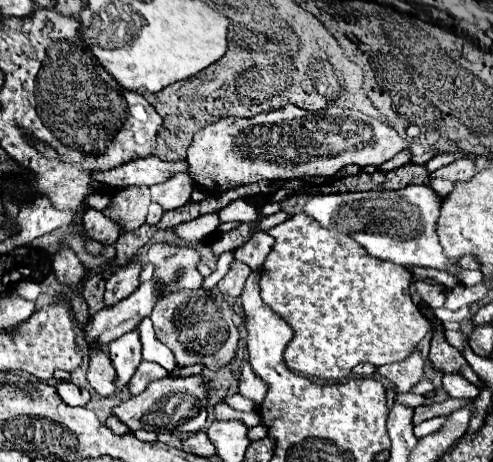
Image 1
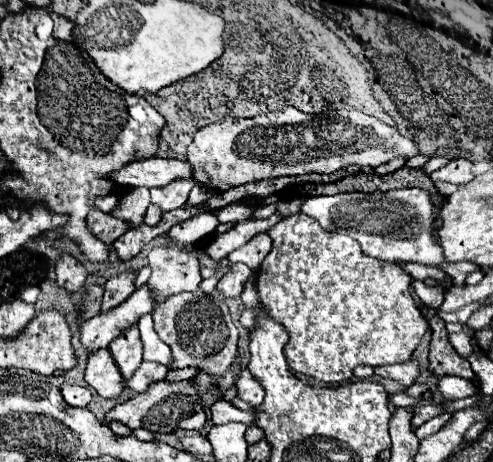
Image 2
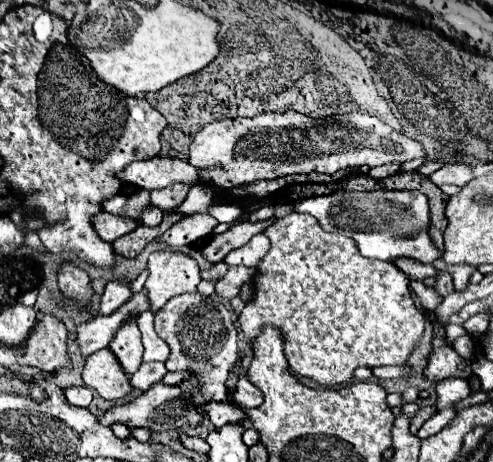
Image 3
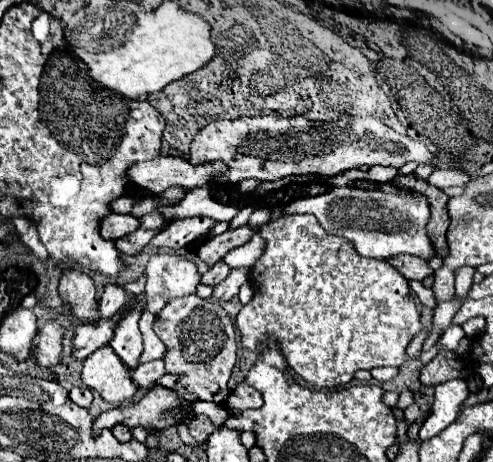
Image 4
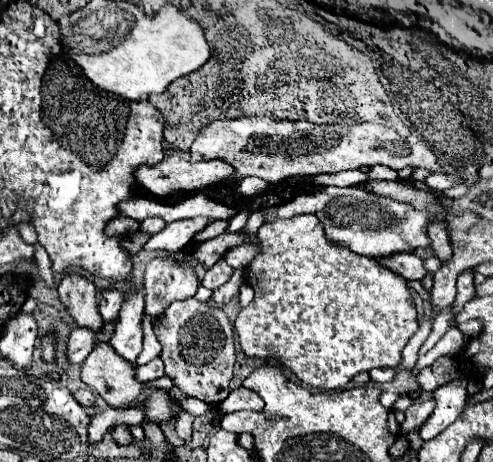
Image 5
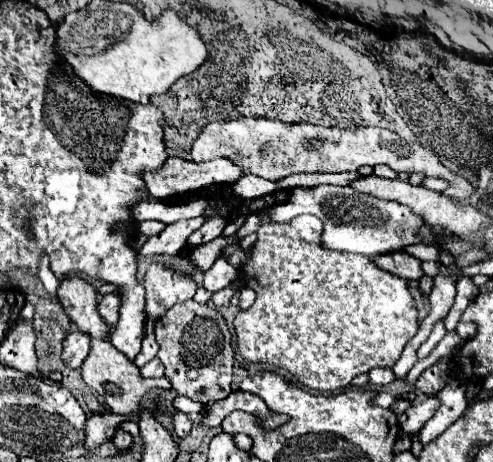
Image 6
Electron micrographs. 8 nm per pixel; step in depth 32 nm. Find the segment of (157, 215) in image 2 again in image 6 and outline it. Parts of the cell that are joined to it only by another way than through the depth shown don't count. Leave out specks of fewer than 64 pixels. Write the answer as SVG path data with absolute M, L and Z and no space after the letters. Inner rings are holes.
M147 220L139 223L138 230L146 234L146 236L151 237L162 232L165 227L166 225L160 221Z

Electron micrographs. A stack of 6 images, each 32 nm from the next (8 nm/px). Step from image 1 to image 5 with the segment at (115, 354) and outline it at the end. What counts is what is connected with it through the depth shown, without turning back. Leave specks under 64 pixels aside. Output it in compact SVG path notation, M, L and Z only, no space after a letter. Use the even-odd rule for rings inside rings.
M132 292L122 304L110 346L132 366L136 366L136 358L142 352L142 330L140 320L144 316L144 292Z

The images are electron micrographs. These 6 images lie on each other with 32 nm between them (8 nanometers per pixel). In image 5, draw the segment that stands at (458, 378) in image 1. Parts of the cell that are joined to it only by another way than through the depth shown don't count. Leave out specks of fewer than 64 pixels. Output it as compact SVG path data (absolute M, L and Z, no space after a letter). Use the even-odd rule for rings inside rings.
M452 380L440 388L434 390L434 400L436 400L436 410L432 416L422 424L420 428L420 438L422 440L432 440L438 436L446 426L450 426L460 412L466 406L466 380Z

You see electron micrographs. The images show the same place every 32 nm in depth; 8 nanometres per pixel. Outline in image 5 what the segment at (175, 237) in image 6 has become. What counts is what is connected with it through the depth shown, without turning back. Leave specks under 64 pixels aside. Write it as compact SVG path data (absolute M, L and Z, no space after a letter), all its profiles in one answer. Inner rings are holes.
M188 218L188 220L178 220L166 224L166 228L158 234L154 234L144 250L166 250L166 252L176 252L182 250L192 238L202 232L212 220L208 218Z

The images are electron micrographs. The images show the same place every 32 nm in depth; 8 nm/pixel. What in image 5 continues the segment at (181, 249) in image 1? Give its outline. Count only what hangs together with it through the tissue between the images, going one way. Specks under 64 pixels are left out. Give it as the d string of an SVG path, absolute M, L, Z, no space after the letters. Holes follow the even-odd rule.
M152 258L144 274L146 314L160 316L172 300L184 300L194 296L198 288L198 276L194 266L172 258Z

